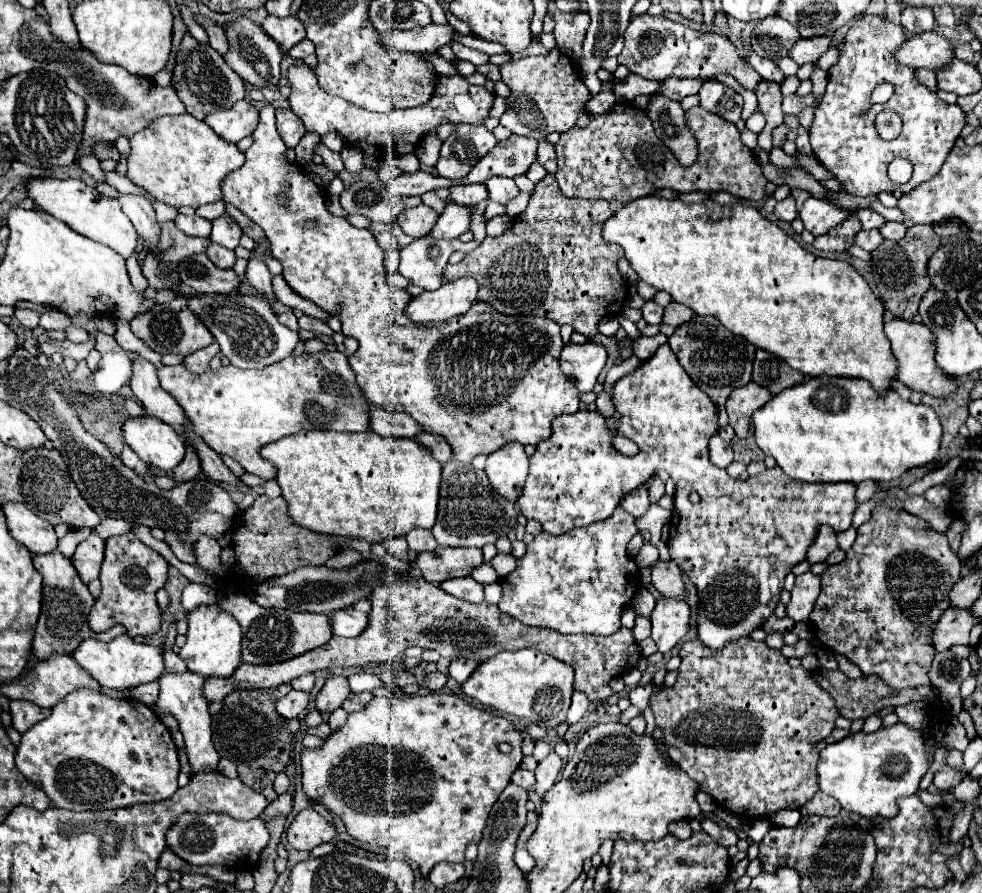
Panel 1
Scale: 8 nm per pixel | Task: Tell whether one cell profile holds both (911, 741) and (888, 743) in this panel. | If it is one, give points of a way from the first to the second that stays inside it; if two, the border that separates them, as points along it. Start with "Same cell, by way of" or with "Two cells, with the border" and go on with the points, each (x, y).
Same cell, by way of (899, 746)

